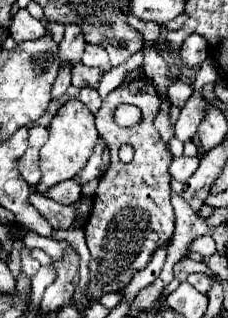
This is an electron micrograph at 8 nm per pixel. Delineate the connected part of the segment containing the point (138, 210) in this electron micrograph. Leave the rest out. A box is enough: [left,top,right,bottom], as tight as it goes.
[85,79,175,301]

